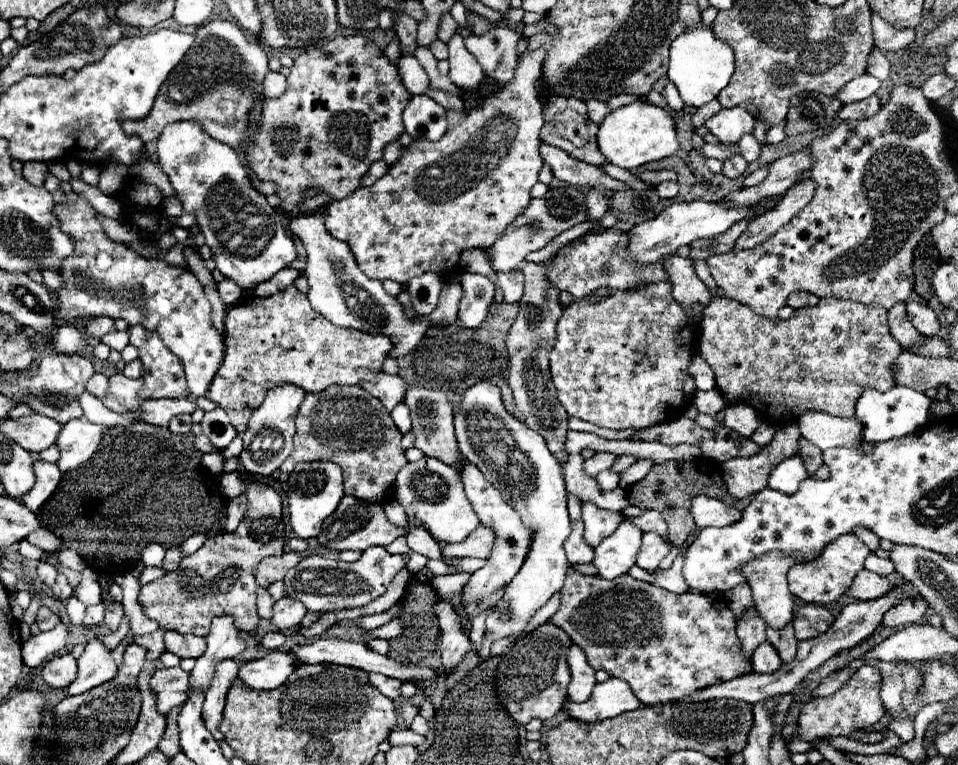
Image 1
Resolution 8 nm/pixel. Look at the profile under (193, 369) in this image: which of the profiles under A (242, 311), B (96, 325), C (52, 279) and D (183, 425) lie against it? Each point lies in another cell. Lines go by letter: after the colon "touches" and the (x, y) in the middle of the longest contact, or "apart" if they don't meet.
A: touches (219, 364)
B: touches (104, 315)
C: touches (62, 285)
D: apart

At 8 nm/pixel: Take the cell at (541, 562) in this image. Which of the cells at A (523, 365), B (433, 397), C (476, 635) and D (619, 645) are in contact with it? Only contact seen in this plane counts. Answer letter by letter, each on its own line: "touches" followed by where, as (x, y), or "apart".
A: touches (543, 439)
B: touches (454, 433)
C: touches (484, 631)
D: touches (564, 579)

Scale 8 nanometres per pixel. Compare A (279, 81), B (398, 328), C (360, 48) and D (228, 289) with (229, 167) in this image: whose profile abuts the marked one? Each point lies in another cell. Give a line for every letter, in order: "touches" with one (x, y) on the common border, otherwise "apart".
A: apart
B: touches (288, 225)
C: touches (250, 168)
D: touches (236, 283)

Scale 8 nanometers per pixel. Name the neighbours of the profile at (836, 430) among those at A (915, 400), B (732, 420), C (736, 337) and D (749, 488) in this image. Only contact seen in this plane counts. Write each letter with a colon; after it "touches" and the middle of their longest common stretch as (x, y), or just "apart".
A: touches (860, 429)
B: apart
C: touches (823, 411)
D: touches (799, 429)

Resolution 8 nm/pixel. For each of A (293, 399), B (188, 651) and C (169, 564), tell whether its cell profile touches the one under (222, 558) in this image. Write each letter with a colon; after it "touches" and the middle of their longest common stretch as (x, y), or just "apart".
A: touches (247, 474)
B: touches (185, 633)
C: touches (176, 567)

